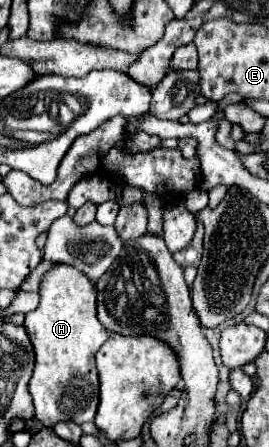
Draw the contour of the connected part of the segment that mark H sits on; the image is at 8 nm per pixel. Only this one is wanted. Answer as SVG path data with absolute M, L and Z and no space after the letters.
M55 265L45 273L39 295L41 303L37 311L25 315L25 329L35 349L35 371L29 381L35 417L49 431L61 421L89 423L95 419L99 403L95 353L109 337L97 319L95 285L69 265Z

